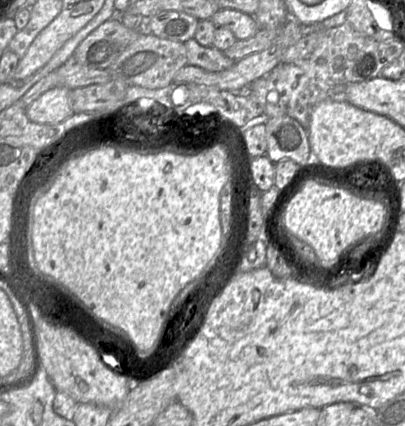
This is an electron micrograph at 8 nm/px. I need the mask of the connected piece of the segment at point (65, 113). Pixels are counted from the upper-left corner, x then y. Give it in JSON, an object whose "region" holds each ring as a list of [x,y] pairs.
{"region":[[[53,87],[26,108],[29,120],[39,124],[57,124],[73,114],[70,106],[70,89]]]}

